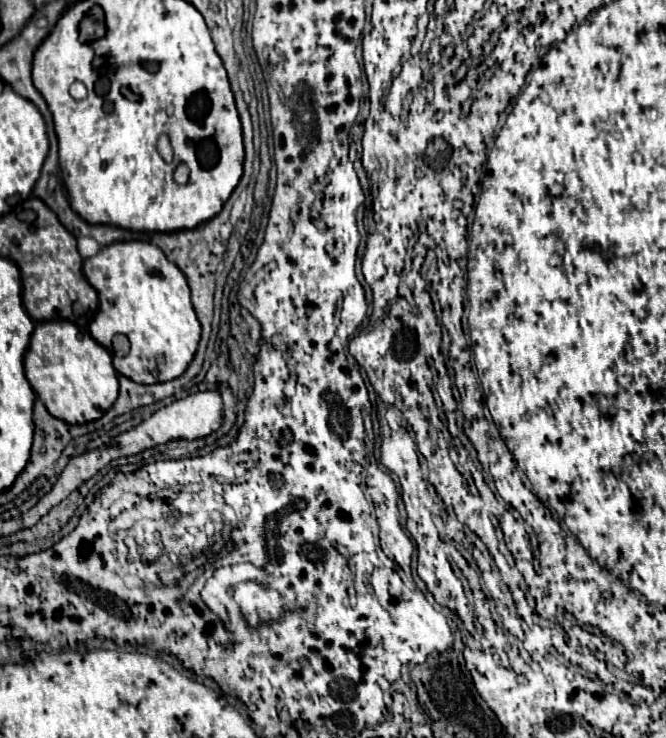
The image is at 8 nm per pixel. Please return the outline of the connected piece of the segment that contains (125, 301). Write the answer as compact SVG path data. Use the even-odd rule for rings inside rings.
M129 241L129 243L113 243L113 247L103 247L95 257L85 259L83 273L99 293L99 309L93 321L89 323L89 331L93 339L105 349L109 349L113 335L123 333L131 343L131 351L127 357L123 359L113 357L113 365L117 373L141 385L165 383L183 375L197 351L197 343L201 337L201 323L191 305L189 285L185 281L185 275L179 271L179 267L171 263L159 247L143 241Z

